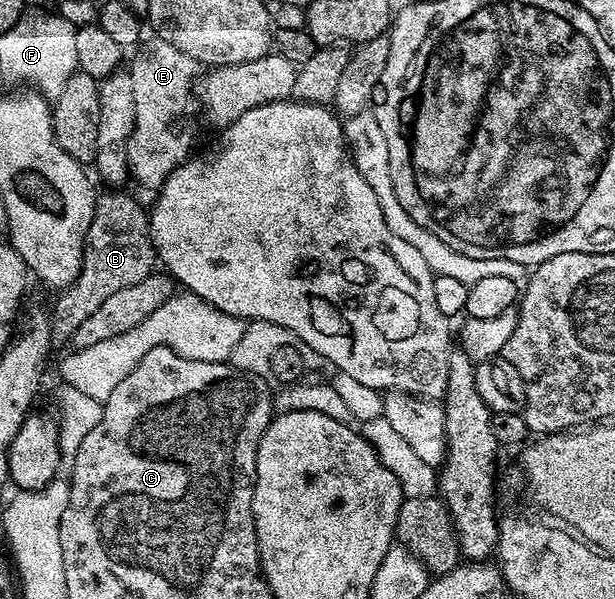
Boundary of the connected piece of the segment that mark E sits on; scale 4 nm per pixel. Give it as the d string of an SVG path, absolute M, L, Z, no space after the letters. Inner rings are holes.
M158 38L152 41L152 44L144 43L134 53L135 61L129 67L135 129L131 131L131 139L126 145L127 162L133 180L143 188L158 190L169 178L171 171L178 168L193 152L190 134L175 129L175 116L183 115L191 100L193 104L193 81L196 79L197 64L184 52L177 50L177 46Z

